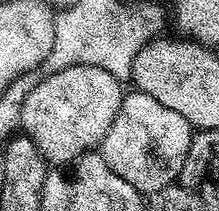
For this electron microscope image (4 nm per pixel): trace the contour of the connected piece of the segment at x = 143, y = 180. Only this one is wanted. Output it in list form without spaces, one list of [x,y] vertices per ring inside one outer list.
[[[132,90],[125,95],[98,150],[118,178],[126,178],[141,194],[151,194],[179,181],[193,131],[192,124],[182,114],[162,106],[162,102],[154,102],[150,94]]]

